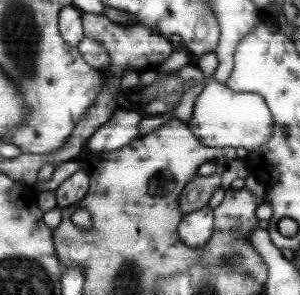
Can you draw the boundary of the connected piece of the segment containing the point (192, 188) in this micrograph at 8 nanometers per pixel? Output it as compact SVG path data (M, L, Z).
M224 168L208 176L197 175L193 181L186 185L185 193L180 195L180 210L183 214L199 211L208 206L213 193L221 188L221 177Z

